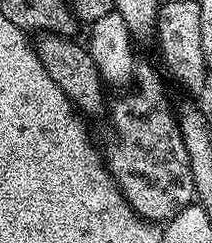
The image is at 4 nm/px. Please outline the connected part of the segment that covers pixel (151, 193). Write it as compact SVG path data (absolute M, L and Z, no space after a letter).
M139 63L135 67L132 81L132 92L118 99L110 108L112 114L112 132L116 135L117 144L106 148L106 163L108 172L116 181L118 190L124 200L136 211L136 215L149 222L167 222L193 203L196 187L194 174L190 174L190 158L186 154L186 142L182 142L180 121L164 95L164 84L159 74L148 64Z

